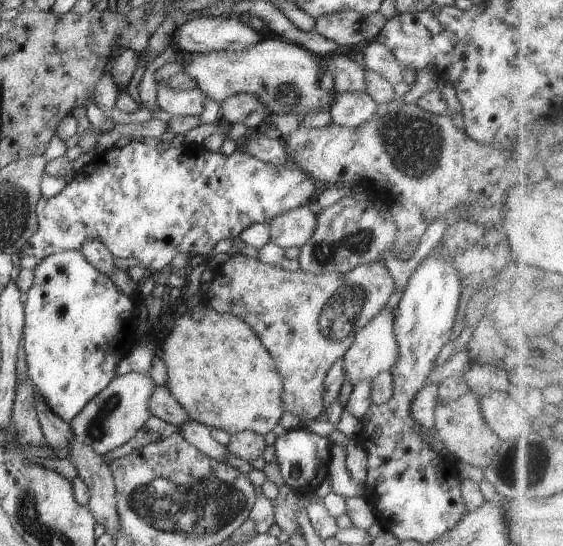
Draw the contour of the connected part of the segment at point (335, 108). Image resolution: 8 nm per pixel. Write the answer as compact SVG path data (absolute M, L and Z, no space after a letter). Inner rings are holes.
M366 92L337 93L328 112L337 125L354 128L374 118L377 104Z

